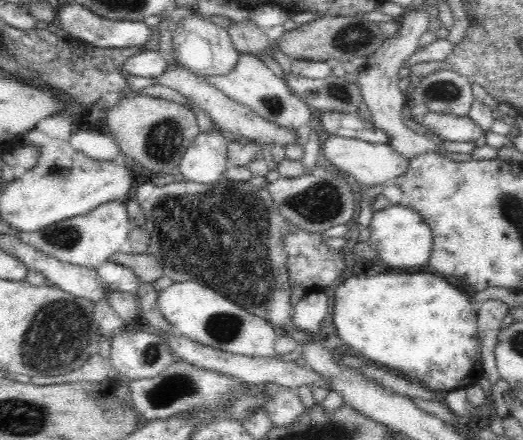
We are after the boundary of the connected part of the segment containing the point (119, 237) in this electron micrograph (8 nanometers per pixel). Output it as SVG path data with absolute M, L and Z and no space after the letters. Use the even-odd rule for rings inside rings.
M111 201L93 208L87 214L60 220L43 230L25 235L28 243L59 260L59 263L75 267L97 268L117 253L130 252L130 224L123 201Z

